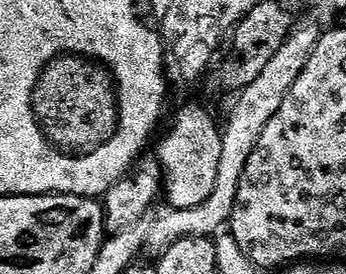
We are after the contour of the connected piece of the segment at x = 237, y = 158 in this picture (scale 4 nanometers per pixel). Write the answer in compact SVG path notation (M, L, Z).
M304 25L293 28L291 37L282 43L278 55L270 59L268 66L263 69L262 75L250 83L250 87L239 90L236 106L228 117L228 122L223 122L220 142L222 143L222 155L218 158L218 179L214 179L214 191L198 207L186 207L185 209L169 208L155 222L151 222L148 229L146 249L153 255L159 255L167 251L171 245L178 243L187 237L215 238L231 222L234 203L238 199L238 187L242 183L242 171L246 171L246 163L250 163L250 155L254 155L254 147L258 147L258 139L262 139L262 131L266 131L266 123L274 119L278 107L286 99L290 87L302 73L312 50L315 49L322 36L322 29L316 25Z

